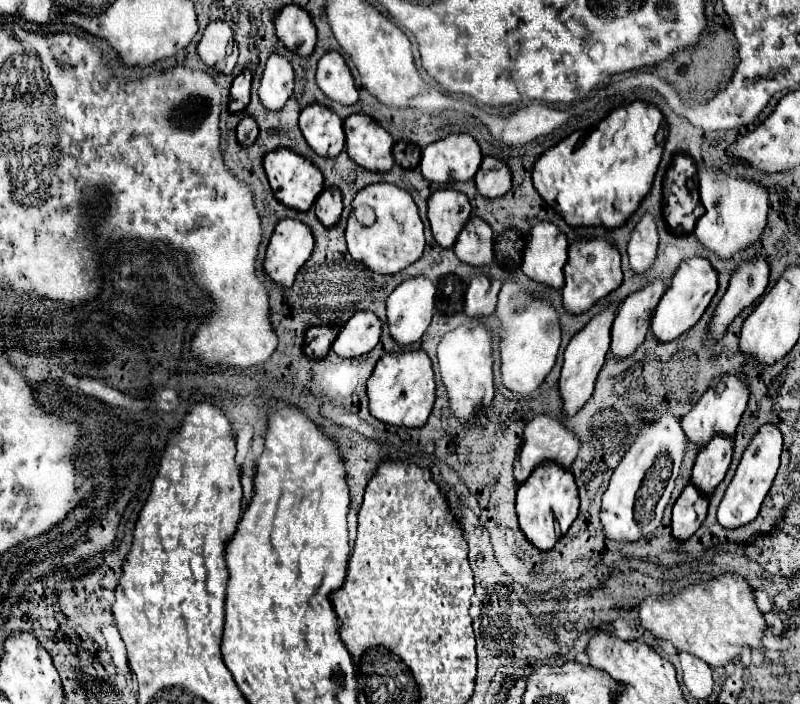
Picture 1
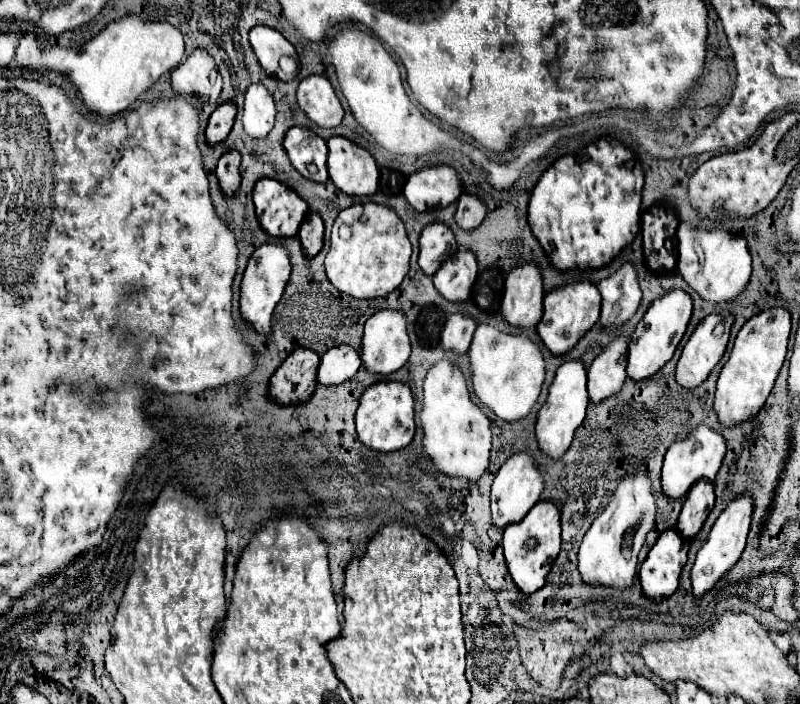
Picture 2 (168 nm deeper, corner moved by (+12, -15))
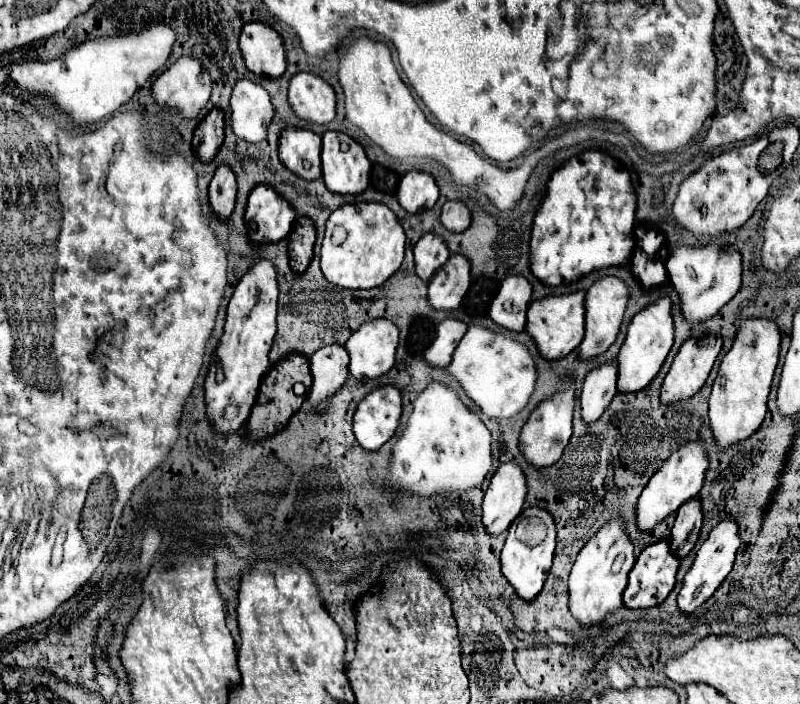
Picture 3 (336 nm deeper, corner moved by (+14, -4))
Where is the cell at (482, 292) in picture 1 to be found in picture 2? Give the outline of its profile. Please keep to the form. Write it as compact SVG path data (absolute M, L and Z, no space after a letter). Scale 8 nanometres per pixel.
M461 313L451 315L451 319L447 319L441 333L441 347L445 351L465 355L469 351L475 329L477 329L477 323L471 317L461 315Z

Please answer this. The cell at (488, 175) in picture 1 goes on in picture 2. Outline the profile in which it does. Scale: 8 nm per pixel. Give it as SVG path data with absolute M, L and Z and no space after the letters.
M463 193L457 201L457 211L455 211L455 223L461 229L477 229L481 225L481 221L487 215L487 207L483 205L483 201L475 195L467 195Z

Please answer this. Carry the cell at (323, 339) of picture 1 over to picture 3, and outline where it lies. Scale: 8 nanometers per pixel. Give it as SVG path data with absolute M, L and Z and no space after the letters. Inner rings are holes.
M287 354L283 360L275 362L275 364L269 368L267 376L263 378L263 382L261 382L257 402L255 402L255 406L253 406L253 412L251 412L249 420L247 420L247 432L251 434L251 438L261 440L261 438L265 438L267 434L273 434L273 432L277 432L279 428L283 428L283 424L301 408L303 400L305 400L307 394L309 394L309 388L311 388L311 372L309 372L309 358L307 358L307 356L303 356L303 354L291 354L291 356L289 356L289 354ZM295 382L301 382L301 384L307 388L307 392L305 392L303 396L297 396L297 394L293 392Z

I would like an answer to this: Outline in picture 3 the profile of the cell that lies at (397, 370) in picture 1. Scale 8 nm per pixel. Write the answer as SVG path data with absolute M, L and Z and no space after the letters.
M393 384L371 390L357 406L353 432L365 450L379 450L399 428L403 404L401 392Z

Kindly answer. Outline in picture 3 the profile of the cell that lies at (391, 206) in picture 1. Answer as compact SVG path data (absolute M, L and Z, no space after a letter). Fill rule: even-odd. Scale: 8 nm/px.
M361 202L343 204L331 212L327 220L325 240L321 244L321 270L323 276L341 288L375 288L393 276L405 256L405 232L395 212L381 202ZM335 226L347 230L347 238L341 244L331 242L331 232Z

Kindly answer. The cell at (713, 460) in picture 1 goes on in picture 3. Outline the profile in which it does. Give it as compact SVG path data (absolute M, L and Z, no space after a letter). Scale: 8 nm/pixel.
M697 496L677 510L675 524L671 528L671 548L679 558L687 556L695 546L701 530L701 520L703 512L701 512L701 500Z

